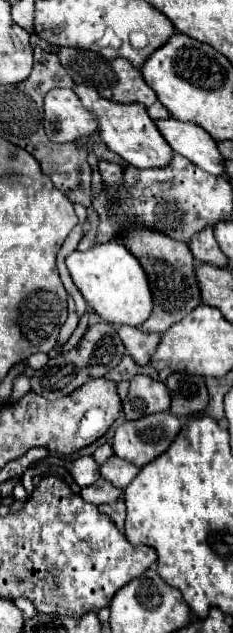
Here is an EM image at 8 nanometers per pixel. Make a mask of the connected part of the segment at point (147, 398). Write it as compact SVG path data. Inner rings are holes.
M137 375L131 379L129 395L123 401L123 411L129 421L141 419L151 413L167 411L171 405L171 395L165 383L153 381L147 375Z

